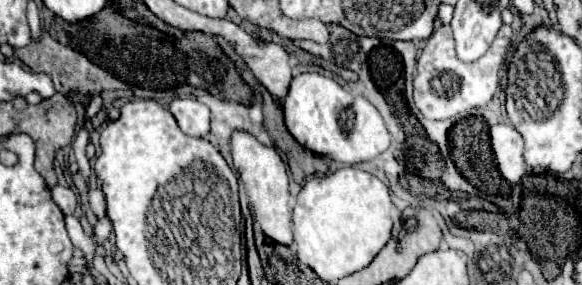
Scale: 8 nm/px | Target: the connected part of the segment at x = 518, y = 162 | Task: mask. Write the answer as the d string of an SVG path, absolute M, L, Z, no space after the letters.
M497 124L491 128L491 146L501 176L509 184L519 184L527 172L523 160L523 138L511 124Z

